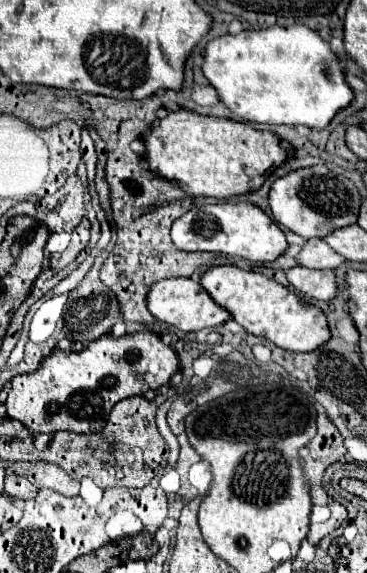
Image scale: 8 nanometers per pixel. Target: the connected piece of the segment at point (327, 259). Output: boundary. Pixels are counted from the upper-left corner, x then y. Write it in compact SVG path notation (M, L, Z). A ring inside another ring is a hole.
M309 239L297 255L297 261L309 269L337 269L345 263L345 257L335 253L323 239Z

